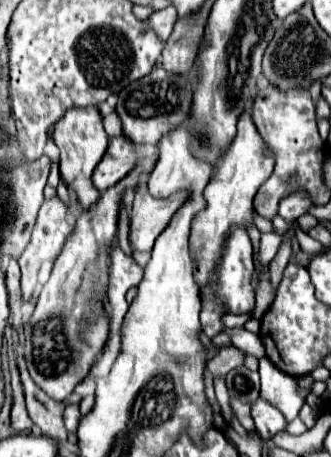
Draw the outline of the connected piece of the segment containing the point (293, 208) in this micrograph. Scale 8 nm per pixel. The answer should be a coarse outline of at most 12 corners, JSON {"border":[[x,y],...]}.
{"border":[[292,193],[280,201],[278,215],[286,221],[306,215],[310,195]]}

